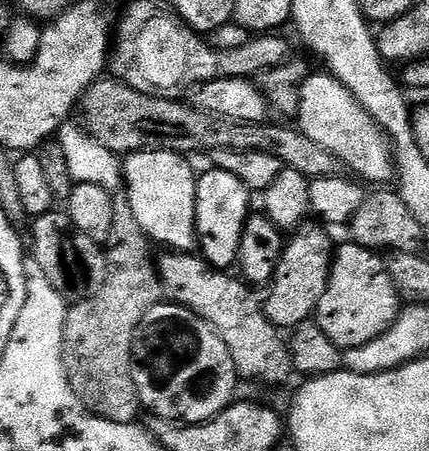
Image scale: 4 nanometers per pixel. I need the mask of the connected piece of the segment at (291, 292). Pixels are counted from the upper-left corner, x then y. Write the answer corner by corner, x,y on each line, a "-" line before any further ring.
304,223
290,234
283,246
281,263
277,263
277,271
266,286
267,298
264,296
261,301
264,315
280,331
293,331
301,323
312,320
321,295
325,295
325,287
329,287
333,260
333,244
327,234
330,232
322,224
311,224

